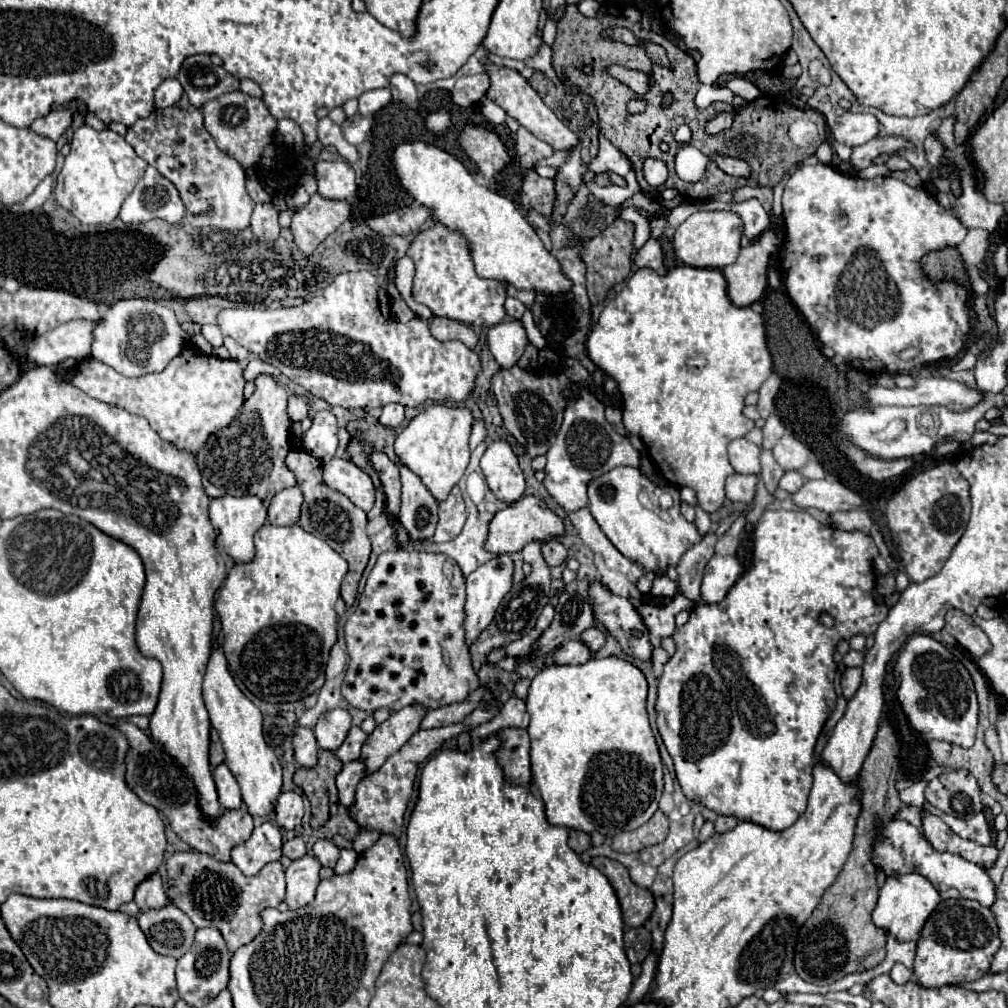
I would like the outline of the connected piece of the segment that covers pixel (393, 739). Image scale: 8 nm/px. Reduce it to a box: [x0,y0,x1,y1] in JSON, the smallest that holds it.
[361,704,429,776]

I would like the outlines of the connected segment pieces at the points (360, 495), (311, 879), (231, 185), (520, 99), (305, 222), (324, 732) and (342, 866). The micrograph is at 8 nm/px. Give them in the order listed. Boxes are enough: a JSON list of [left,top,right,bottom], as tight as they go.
[[323,458,375,512],[285,856,321,910],[125,106,253,232],[485,62,577,150],[291,194,351,254],[315,708,351,752],[334,850,357,874]]

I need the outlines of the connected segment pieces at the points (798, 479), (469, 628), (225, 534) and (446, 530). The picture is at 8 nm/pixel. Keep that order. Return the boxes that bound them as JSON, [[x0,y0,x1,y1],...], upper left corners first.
[[779,472,805,494],[463,554,513,646],[209,496,267,562],[431,486,465,542]]

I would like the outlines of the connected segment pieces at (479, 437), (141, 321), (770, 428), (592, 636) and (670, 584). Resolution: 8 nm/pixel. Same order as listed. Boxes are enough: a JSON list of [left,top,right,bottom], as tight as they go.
[[469,422,487,450],[91,298,189,378],[763,416,785,450],[581,628,605,654],[651,576,679,598]]

